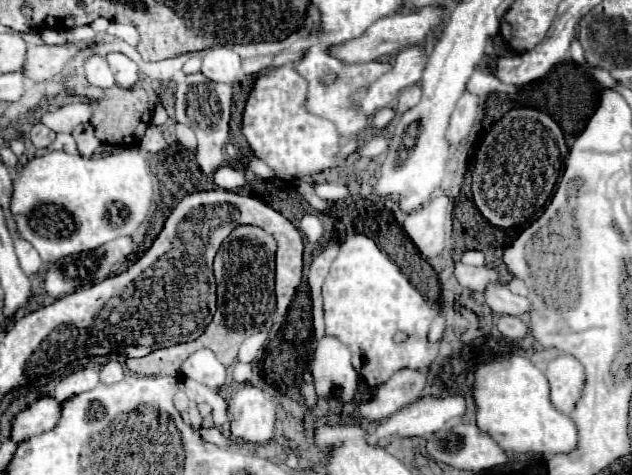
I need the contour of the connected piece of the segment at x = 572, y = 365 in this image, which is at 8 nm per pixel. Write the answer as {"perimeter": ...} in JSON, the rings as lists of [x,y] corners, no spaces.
{"perimeter":[[[560,355],[548,363],[546,377],[550,383],[552,405],[556,405],[560,413],[568,415],[580,397],[584,383],[584,367],[572,355]]]}

